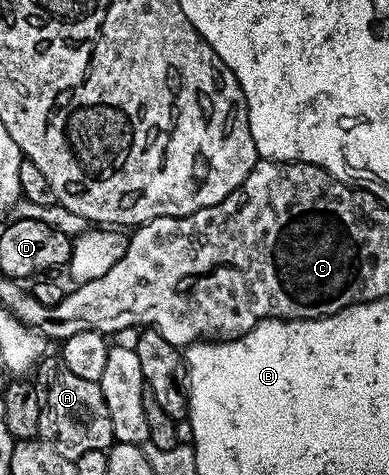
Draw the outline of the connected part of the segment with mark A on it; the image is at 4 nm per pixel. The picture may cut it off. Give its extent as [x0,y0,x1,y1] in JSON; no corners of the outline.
[34,356,114,459]

